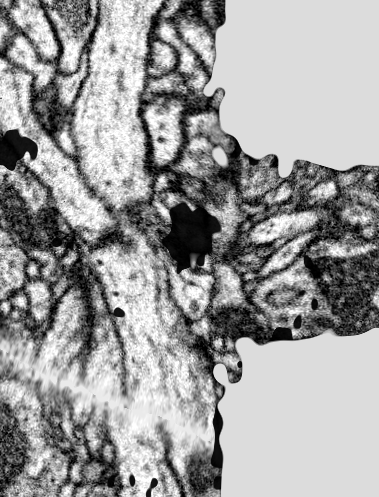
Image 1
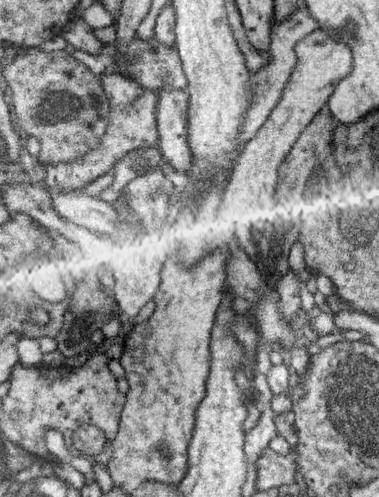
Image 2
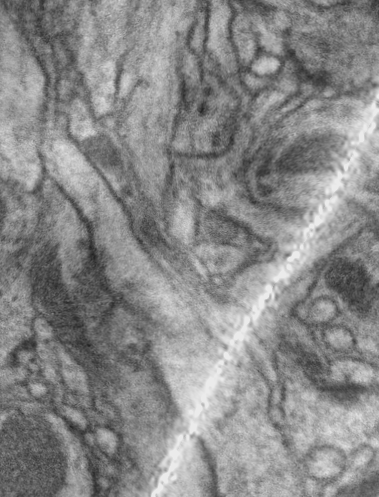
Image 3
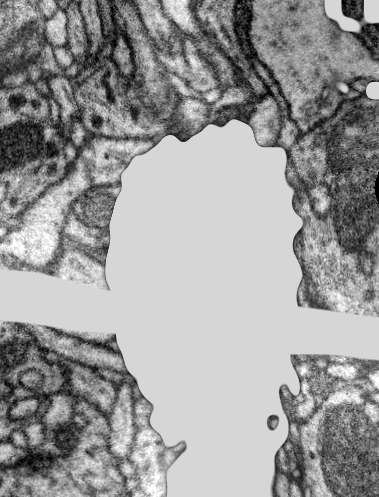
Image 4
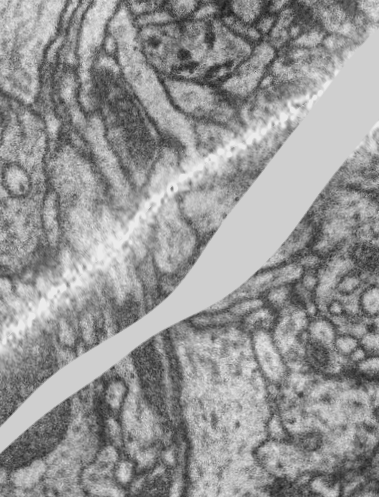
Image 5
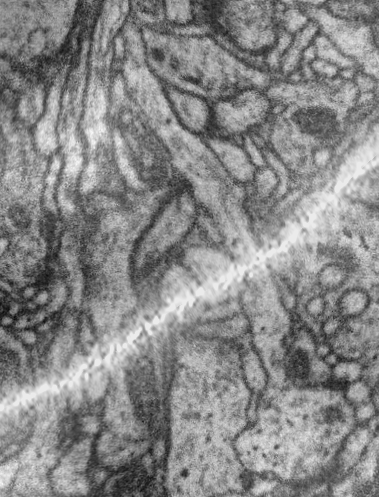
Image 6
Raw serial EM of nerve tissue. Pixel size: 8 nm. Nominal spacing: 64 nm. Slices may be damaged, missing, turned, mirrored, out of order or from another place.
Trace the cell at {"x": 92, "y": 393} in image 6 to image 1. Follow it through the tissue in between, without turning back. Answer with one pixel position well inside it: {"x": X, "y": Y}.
{"x": 82, "y": 409}

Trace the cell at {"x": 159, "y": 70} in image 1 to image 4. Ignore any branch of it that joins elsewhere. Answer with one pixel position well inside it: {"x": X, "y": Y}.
{"x": 121, "y": 56}

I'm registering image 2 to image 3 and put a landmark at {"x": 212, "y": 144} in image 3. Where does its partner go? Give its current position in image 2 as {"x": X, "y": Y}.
{"x": 141, "y": 79}

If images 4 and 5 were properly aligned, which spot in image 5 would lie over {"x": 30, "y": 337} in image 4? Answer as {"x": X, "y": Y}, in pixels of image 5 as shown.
{"x": 352, "y": 245}

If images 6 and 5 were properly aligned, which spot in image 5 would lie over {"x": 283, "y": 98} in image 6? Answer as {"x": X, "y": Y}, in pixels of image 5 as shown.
{"x": 270, "y": 72}

